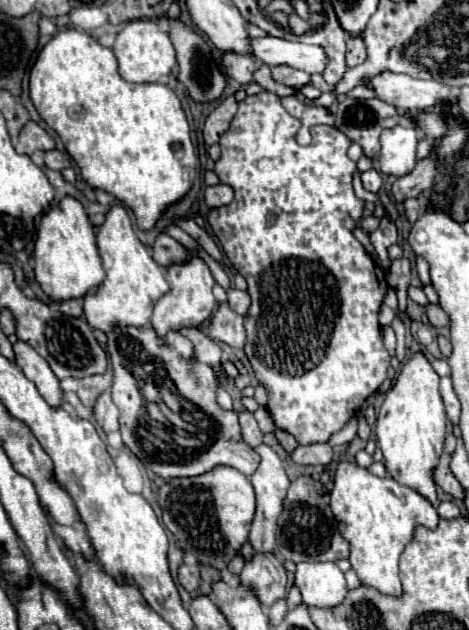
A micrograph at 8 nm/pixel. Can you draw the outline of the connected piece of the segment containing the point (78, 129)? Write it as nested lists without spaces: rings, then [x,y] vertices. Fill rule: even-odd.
[[[66,29],[66,31],[58,31],[48,43],[46,47],[40,51],[32,71],[30,71],[30,97],[32,97],[32,103],[36,107],[36,111],[40,113],[40,117],[60,135],[68,155],[76,161],[76,165],[80,167],[80,173],[82,173],[82,179],[94,187],[94,189],[102,189],[102,191],[108,191],[112,193],[116,199],[120,199],[126,207],[132,209],[134,217],[138,219],[138,227],[142,231],[146,229],[152,229],[156,225],[156,221],[164,215],[164,211],[174,205],[176,201],[180,201],[192,187],[192,181],[194,181],[194,167],[196,167],[196,155],[194,155],[194,145],[190,141],[190,125],[188,125],[188,119],[186,119],[186,113],[182,109],[182,103],[178,99],[178,95],[168,87],[168,85],[160,85],[160,83],[128,83],[124,81],[120,75],[118,75],[118,67],[116,67],[116,59],[114,59],[114,53],[112,49],[106,49],[102,47],[92,35],[84,33],[84,31],[78,31],[78,29]]]

